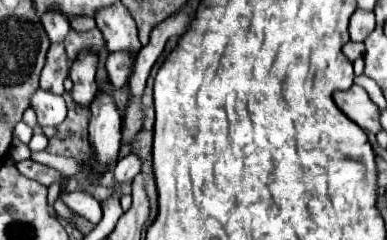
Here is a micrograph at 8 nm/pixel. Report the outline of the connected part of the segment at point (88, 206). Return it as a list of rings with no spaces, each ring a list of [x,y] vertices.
[[[60,192],[60,198],[64,200],[64,204],[78,212],[80,216],[84,216],[86,220],[90,220],[92,224],[98,224],[102,220],[102,206],[96,198],[92,198],[86,192]]]

